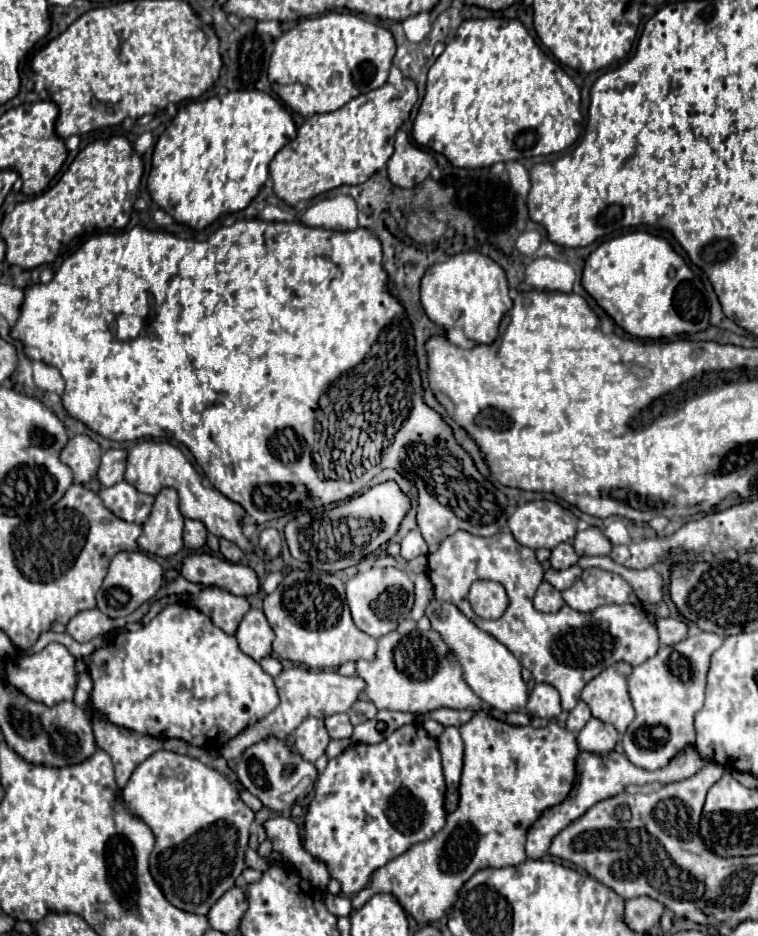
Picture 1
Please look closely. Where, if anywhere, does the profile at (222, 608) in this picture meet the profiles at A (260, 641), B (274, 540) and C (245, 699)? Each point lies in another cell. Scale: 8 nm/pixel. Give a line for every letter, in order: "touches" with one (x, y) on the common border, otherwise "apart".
A: touches (241, 619)
B: apart
C: touches (211, 619)

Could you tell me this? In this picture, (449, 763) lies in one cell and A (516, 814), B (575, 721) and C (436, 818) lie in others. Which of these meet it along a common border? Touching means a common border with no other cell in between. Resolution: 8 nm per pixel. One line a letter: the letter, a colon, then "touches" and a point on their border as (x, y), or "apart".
A: touches (461, 770)
B: apart
C: touches (443, 776)

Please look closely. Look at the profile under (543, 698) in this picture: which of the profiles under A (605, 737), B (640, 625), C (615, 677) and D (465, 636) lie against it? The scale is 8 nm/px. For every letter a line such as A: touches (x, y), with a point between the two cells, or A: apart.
A: apart
B: touches (555, 689)
C: apart
D: touches (528, 699)

